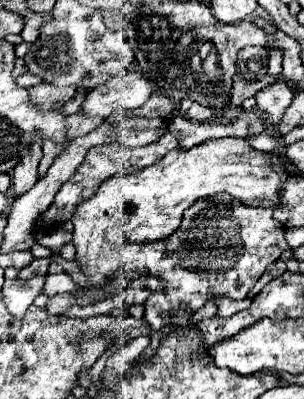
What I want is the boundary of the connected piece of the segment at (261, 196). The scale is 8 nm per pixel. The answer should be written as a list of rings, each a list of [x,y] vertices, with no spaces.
[[[219,138],[219,140],[207,140],[191,150],[171,150],[163,160],[151,164],[151,168],[145,168],[143,172],[131,174],[131,176],[111,176],[107,178],[97,194],[91,200],[85,200],[73,216],[73,246],[77,250],[75,262],[79,264],[81,272],[91,280],[91,286],[77,286],[71,294],[55,294],[53,300],[47,300],[47,314],[49,316],[63,316],[69,312],[71,306],[89,306],[99,300],[103,300],[107,294],[113,290],[105,290],[103,286],[111,284],[111,280],[119,278],[121,272],[121,262],[113,258],[113,254],[119,252],[121,240],[141,244],[141,242],[155,242],[167,238],[175,228],[181,224],[183,212],[199,198],[211,196],[217,192],[227,192],[235,200],[241,200],[243,204],[271,204],[273,200],[279,200],[279,186],[287,180],[287,168],[281,162],[279,156],[267,154],[267,152],[257,152],[253,150],[243,138]]]

